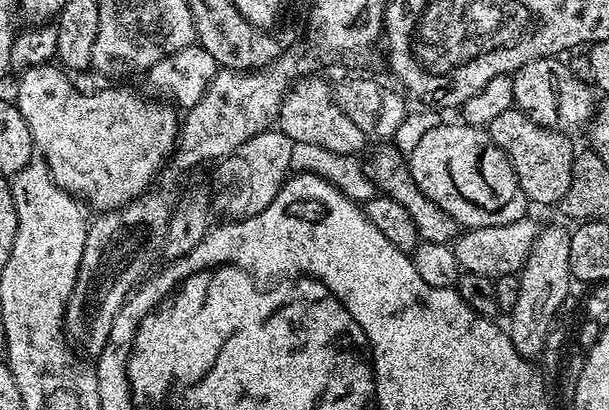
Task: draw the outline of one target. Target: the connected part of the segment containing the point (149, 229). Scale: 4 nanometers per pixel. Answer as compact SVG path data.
M289 51L282 52L277 60L263 69L242 71L218 68L206 93L194 106L188 107L186 117L184 114L177 134L177 148L155 184L142 197L136 197L124 208L94 216L97 218L94 221L92 218L86 228L79 275L65 308L65 336L74 350L89 359L99 356L107 343L107 335L111 335L111 323L115 323L115 315L130 293L154 268L153 260L162 256L169 221L173 218L173 210L179 200L177 184L181 176L204 161L217 163L234 156L253 136L272 130L280 118L285 94L294 81L309 72L308 63L296 61Z

